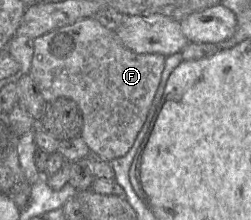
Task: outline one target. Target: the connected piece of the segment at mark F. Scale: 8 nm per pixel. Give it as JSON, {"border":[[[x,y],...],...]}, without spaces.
{"border":[[[90,17],[83,18],[67,26],[54,29],[44,35],[35,38],[34,54],[29,75],[46,102],[53,101],[59,97],[66,97],[74,100],[78,104],[83,116],[83,128],[80,137],[85,141],[91,152],[98,154],[107,161],[111,161],[115,158],[124,156],[132,147],[140,129],[146,120],[150,106],[157,91],[161,79],[161,74],[164,69],[165,59],[166,57],[162,54],[136,53],[126,48],[121,43],[114,30],[110,30],[104,27],[97,20]]]}

